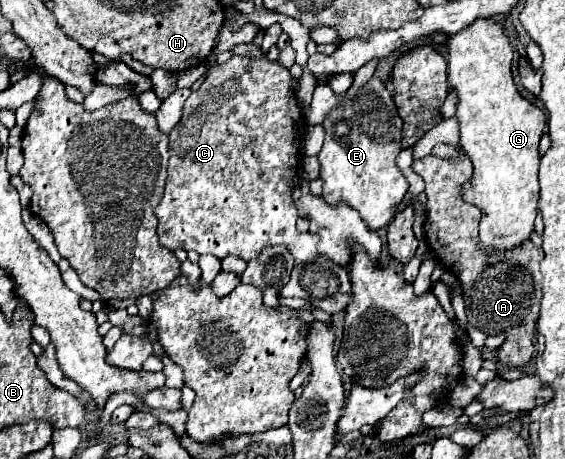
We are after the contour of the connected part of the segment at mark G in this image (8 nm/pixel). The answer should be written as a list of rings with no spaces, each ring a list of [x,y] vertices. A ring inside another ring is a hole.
[[[481,18],[469,28],[449,38],[447,72],[449,72],[449,88],[455,88],[459,94],[459,108],[457,108],[459,130],[461,130],[459,144],[473,162],[473,180],[465,188],[465,200],[473,202],[483,214],[479,224],[481,246],[495,250],[513,250],[523,246],[531,238],[533,222],[538,213],[538,170],[541,160],[539,140],[547,124],[543,110],[519,94],[511,74],[511,60],[513,60],[513,46],[503,26],[497,24],[493,18]]]

